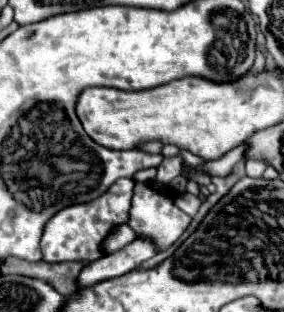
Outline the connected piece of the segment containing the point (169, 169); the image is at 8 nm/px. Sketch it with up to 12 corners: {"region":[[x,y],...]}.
{"region":[[180,156],[164,158],[156,180],[164,186],[182,174]]}

